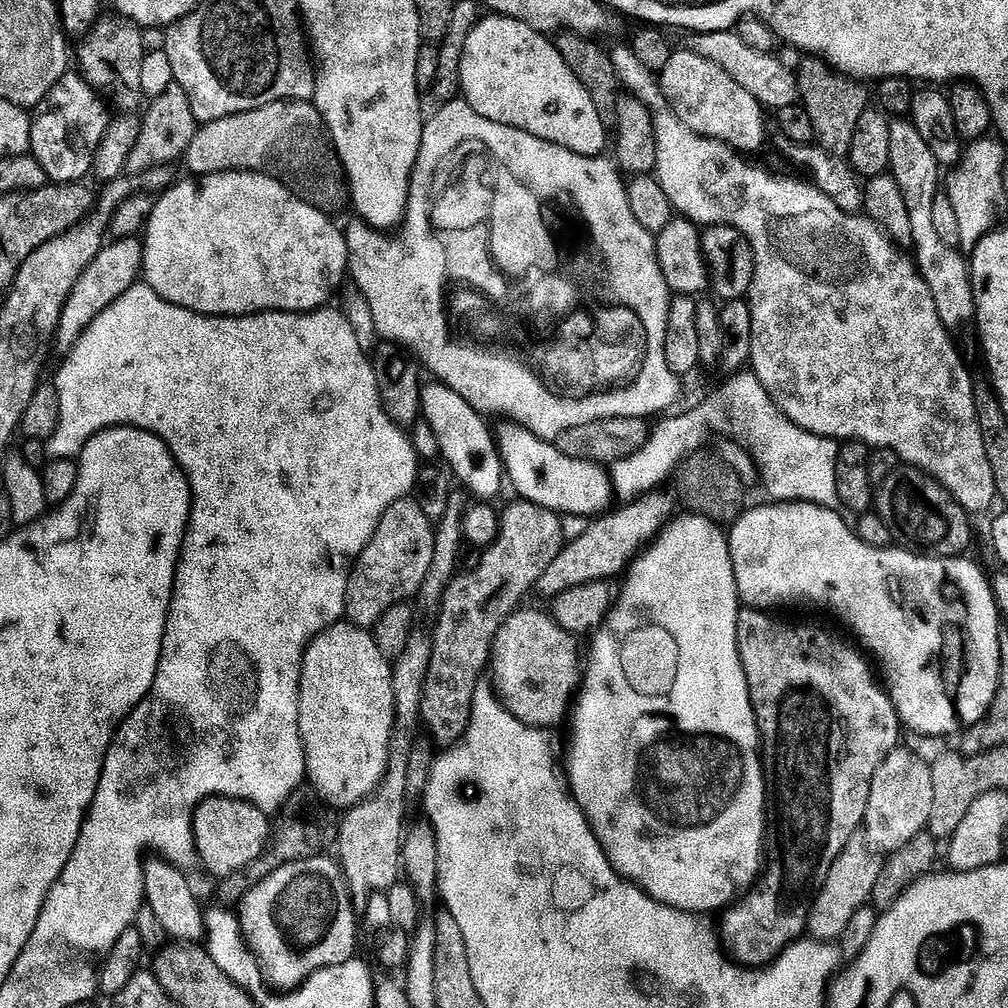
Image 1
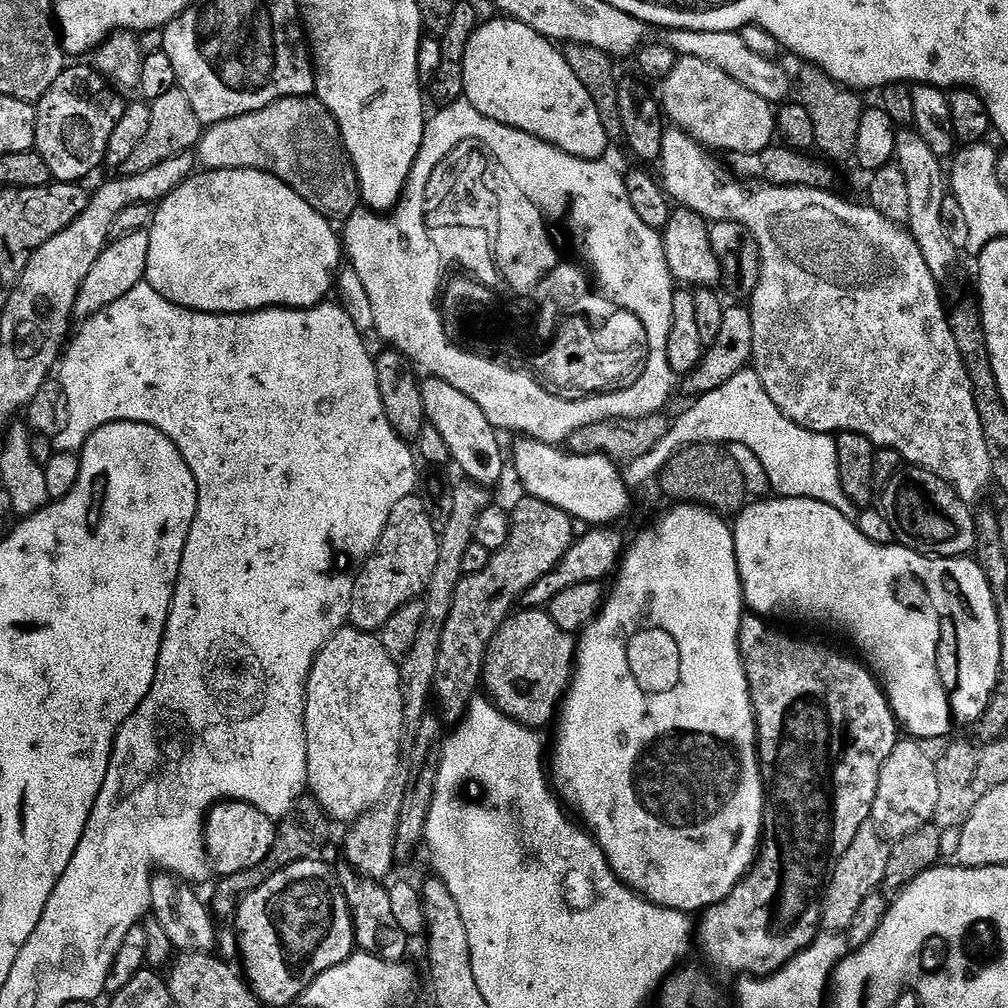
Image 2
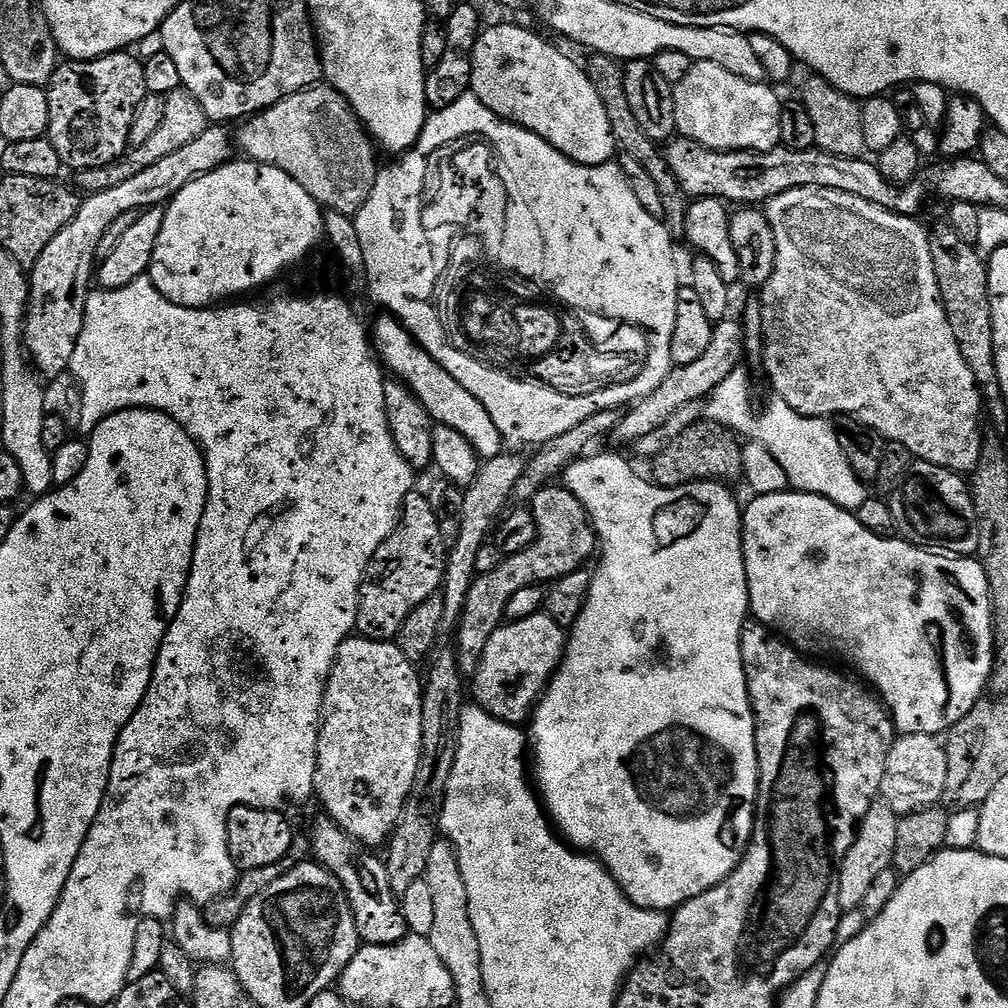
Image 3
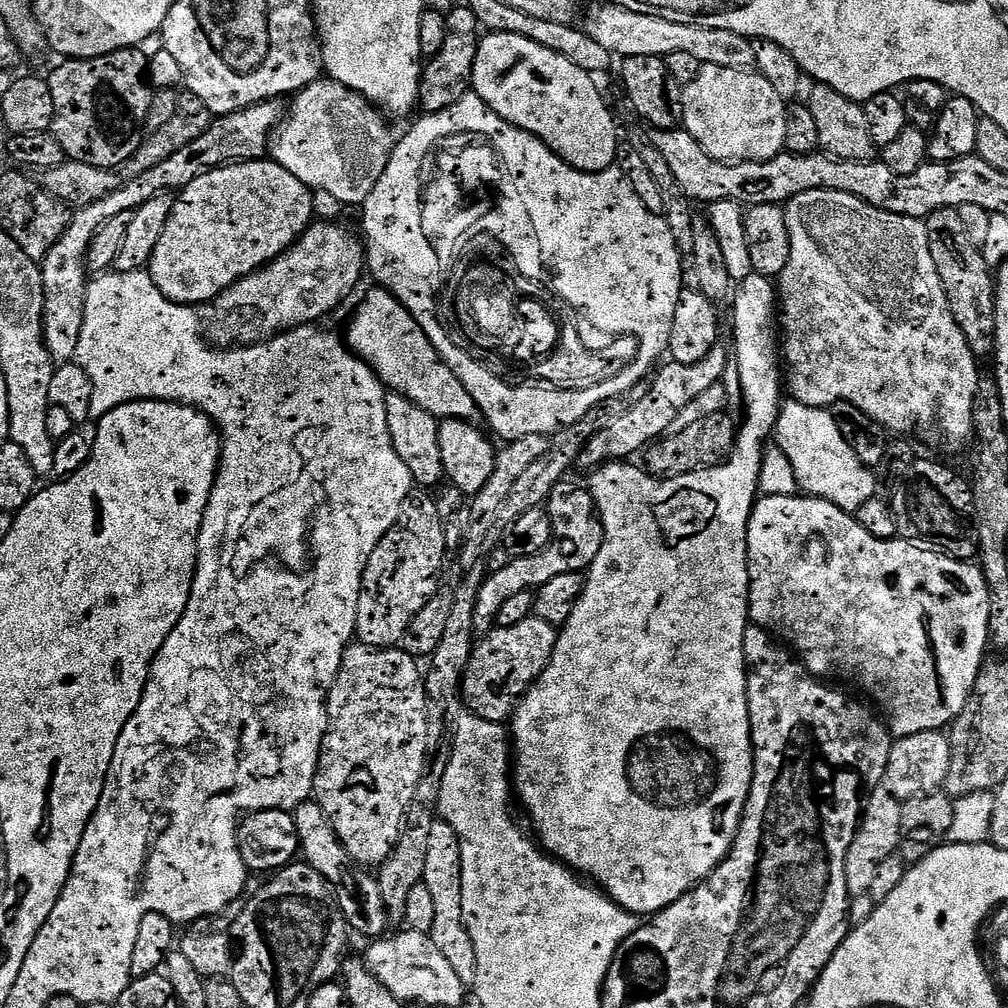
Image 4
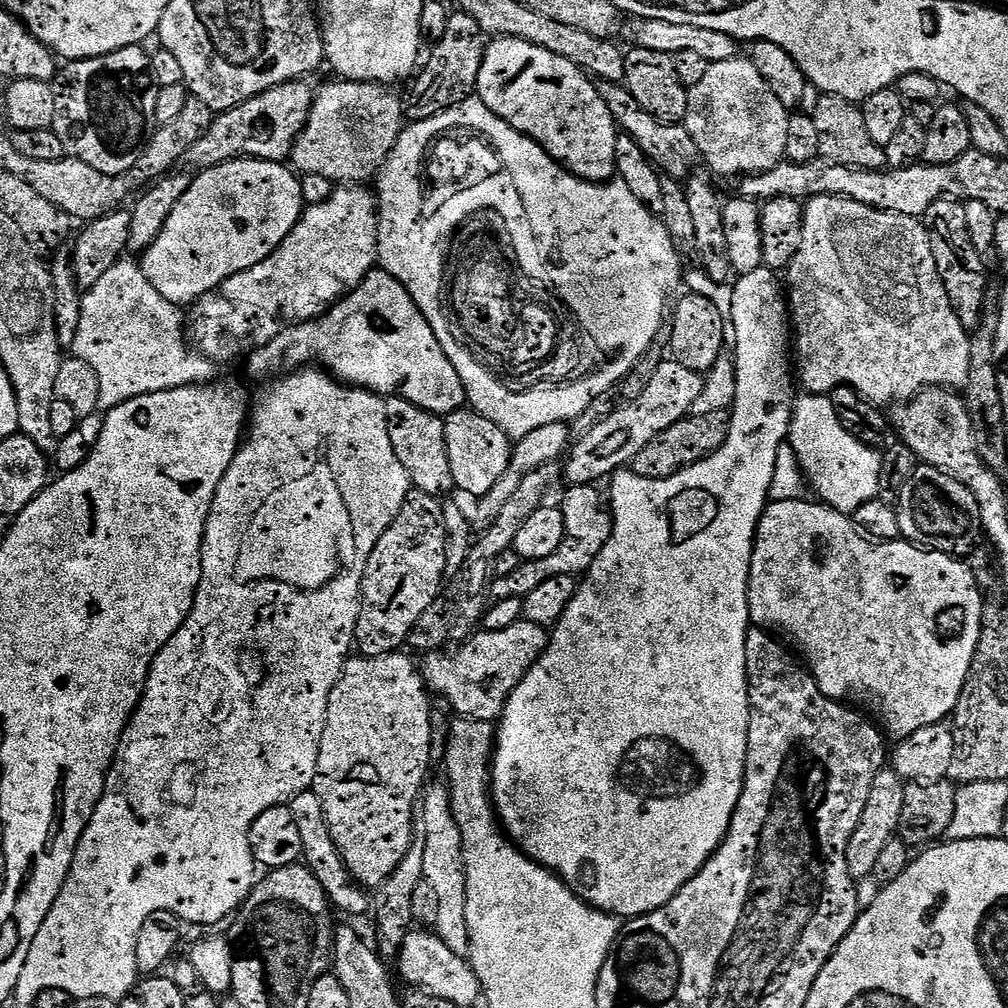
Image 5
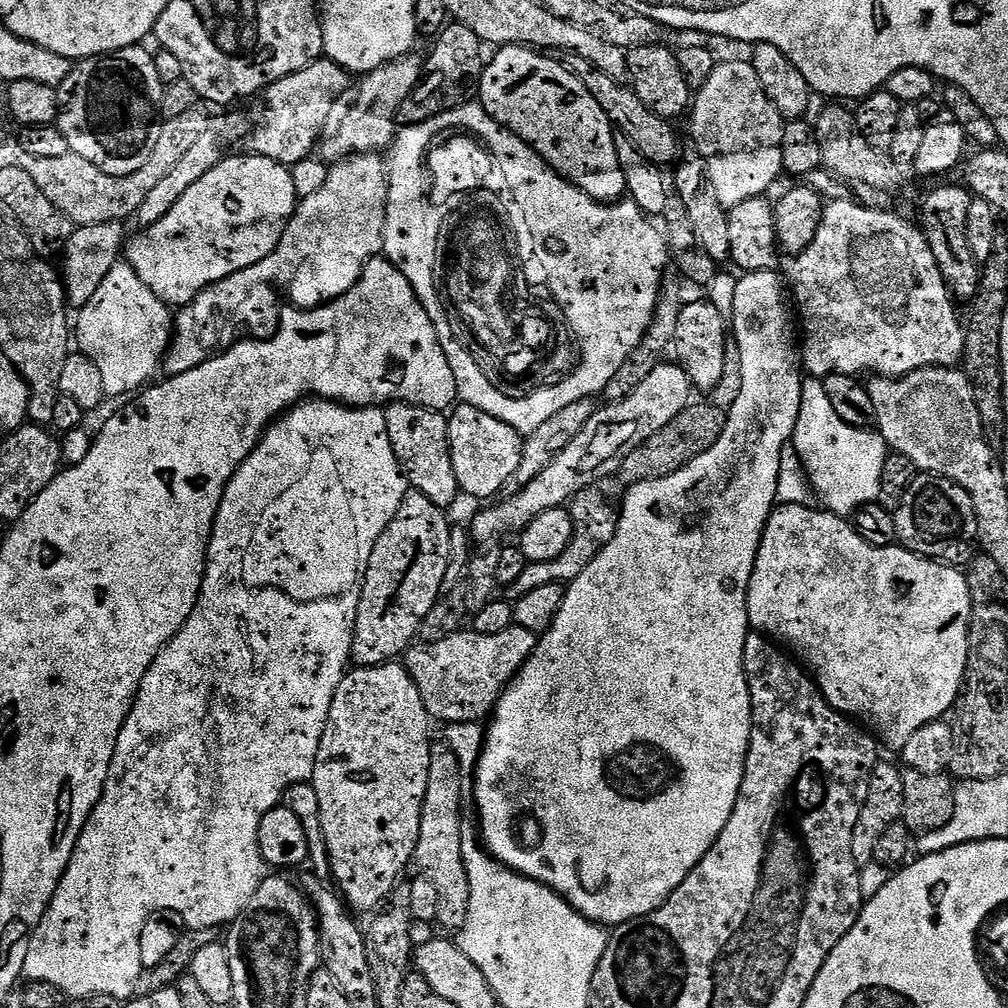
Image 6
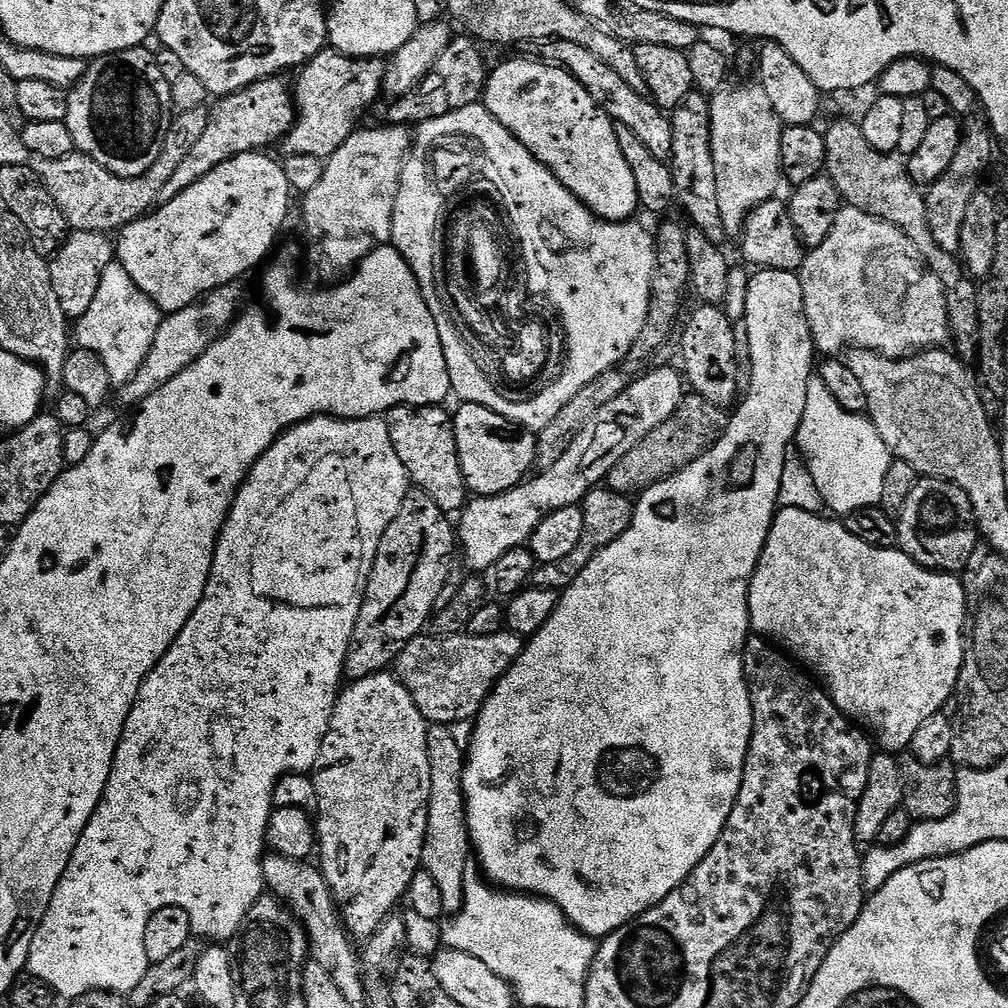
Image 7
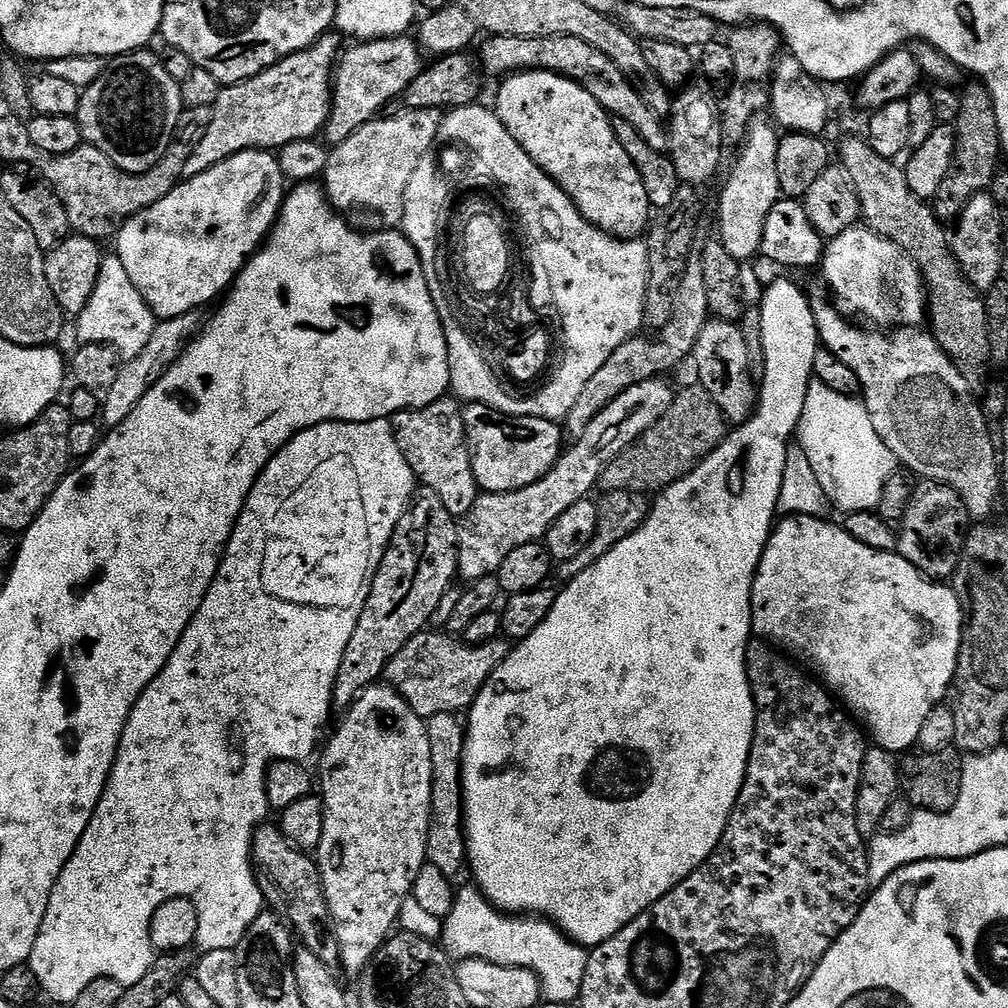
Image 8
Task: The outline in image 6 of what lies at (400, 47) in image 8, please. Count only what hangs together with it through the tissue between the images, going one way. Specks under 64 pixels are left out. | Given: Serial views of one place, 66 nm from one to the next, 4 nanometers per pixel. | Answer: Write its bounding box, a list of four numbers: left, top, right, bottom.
[247,58,350,166]

